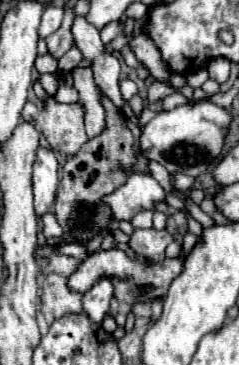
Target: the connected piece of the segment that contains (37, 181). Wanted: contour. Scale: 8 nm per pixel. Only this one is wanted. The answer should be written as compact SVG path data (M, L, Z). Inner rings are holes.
M39 148L37 160L33 166L33 192L35 192L35 212L37 216L43 216L51 210L59 186L59 174L57 174L57 158L51 150Z

